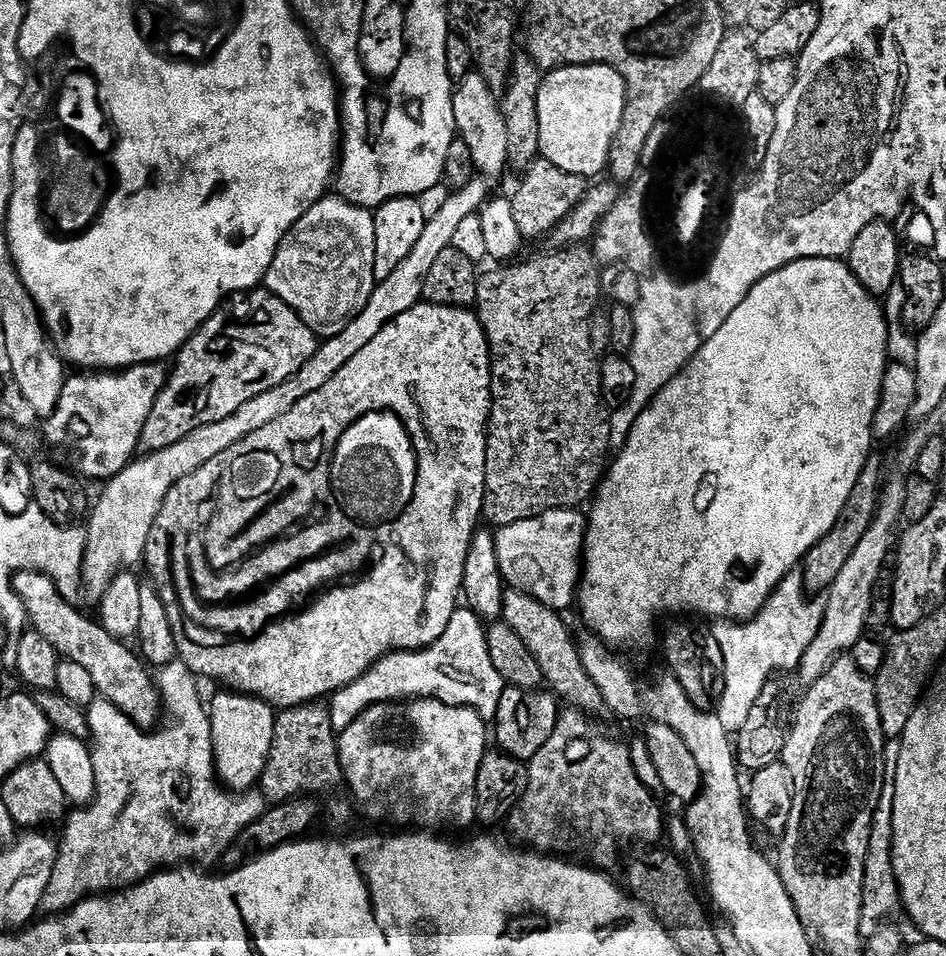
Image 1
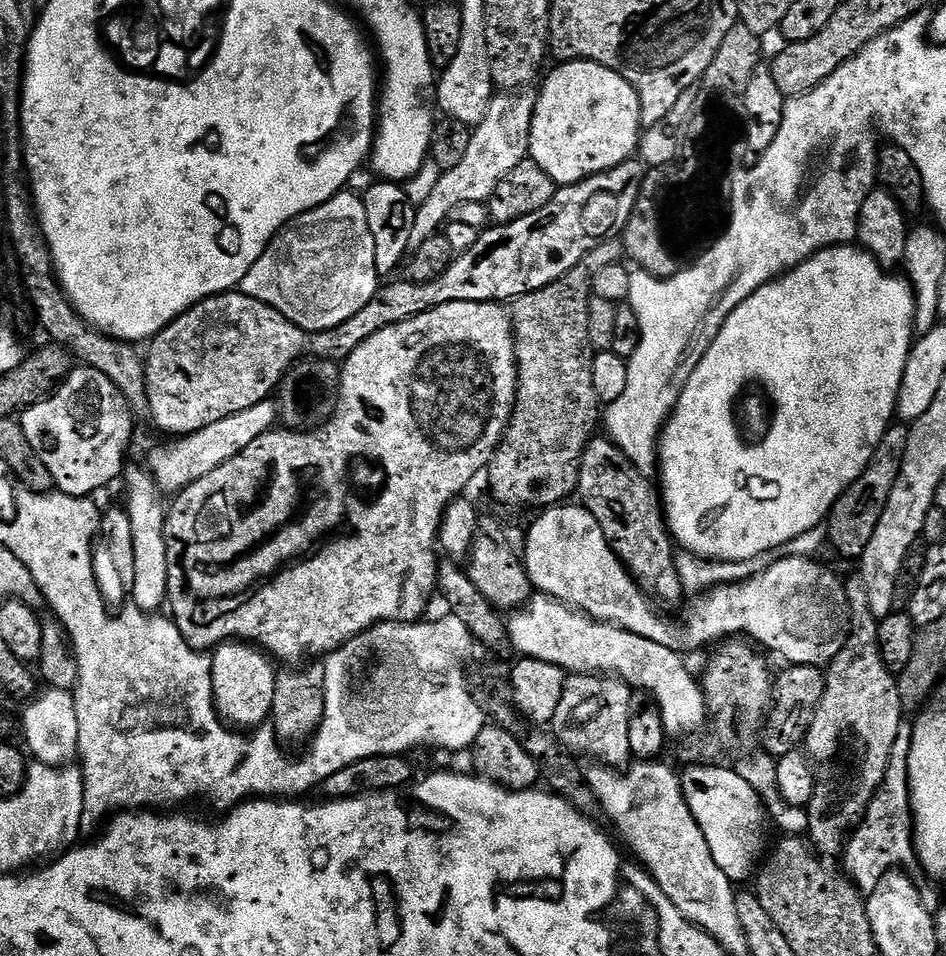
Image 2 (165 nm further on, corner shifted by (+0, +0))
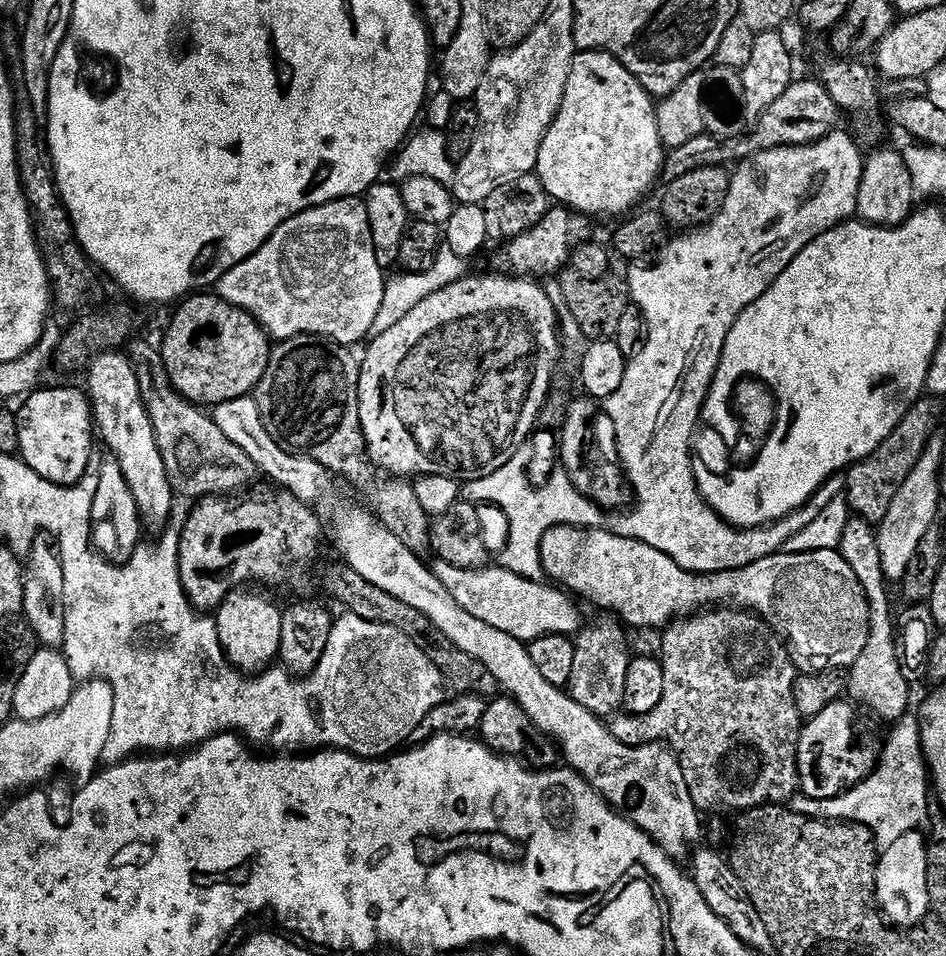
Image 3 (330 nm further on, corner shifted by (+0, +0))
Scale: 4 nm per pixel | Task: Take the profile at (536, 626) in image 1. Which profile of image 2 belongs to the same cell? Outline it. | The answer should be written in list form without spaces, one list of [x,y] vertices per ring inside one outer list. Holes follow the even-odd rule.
[[[481,515],[472,552],[466,561],[466,571],[474,586],[482,590],[497,610],[519,610],[532,599],[534,589],[528,571],[524,568],[521,553],[512,545],[512,540],[500,529],[500,524],[492,516]]]

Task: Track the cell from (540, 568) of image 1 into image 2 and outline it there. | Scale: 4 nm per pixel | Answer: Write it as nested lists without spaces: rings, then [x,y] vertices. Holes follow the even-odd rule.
[[[568,502],[563,506],[545,507],[537,515],[541,516],[528,528],[524,548],[522,544],[522,559],[537,593],[560,600],[568,607],[593,616],[604,624],[616,624],[642,638],[650,638],[650,642],[658,642],[658,646],[666,646],[681,654],[696,652],[707,644],[715,645],[725,638],[736,638],[743,634],[745,637],[753,636],[748,638],[755,641],[761,649],[769,648],[770,651],[785,656],[789,665],[827,666],[840,653],[842,646],[846,646],[850,634],[850,606],[846,602],[845,581],[842,576],[840,580],[839,574],[831,572],[826,565],[819,564],[819,559],[788,556],[784,560],[773,560],[769,568],[757,571],[755,576],[738,584],[718,584],[715,588],[697,595],[692,605],[687,605],[688,621],[679,628],[674,621],[659,616],[664,614],[658,611],[648,593],[633,580],[628,568],[616,557],[614,550],[610,550],[606,534],[602,534],[602,526],[598,526],[594,514],[590,514],[583,506],[573,504]]]

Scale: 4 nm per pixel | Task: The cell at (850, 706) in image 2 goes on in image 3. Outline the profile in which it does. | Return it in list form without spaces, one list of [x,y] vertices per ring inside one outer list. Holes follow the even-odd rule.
[[[852,518],[846,526],[846,530],[844,530],[839,549],[840,556],[846,558],[846,563],[850,565],[850,570],[854,570],[854,574],[858,574],[858,582],[862,582],[862,588],[866,590],[866,598],[870,602],[870,610],[872,611],[870,638],[866,644],[866,650],[862,652],[861,657],[858,658],[858,662],[852,664],[848,672],[847,695],[851,697],[857,705],[863,706],[865,709],[867,709],[866,707],[876,708],[877,714],[880,715],[882,719],[888,720],[887,722],[895,722],[902,719],[903,716],[909,715],[908,692],[910,692],[910,685],[906,682],[906,678],[902,674],[898,628],[894,623],[894,612],[893,616],[891,612],[892,600],[888,597],[888,588],[890,588],[890,584],[889,581],[884,579],[884,571],[882,570],[882,550],[878,550],[878,538],[876,534],[877,529],[869,520]]]

